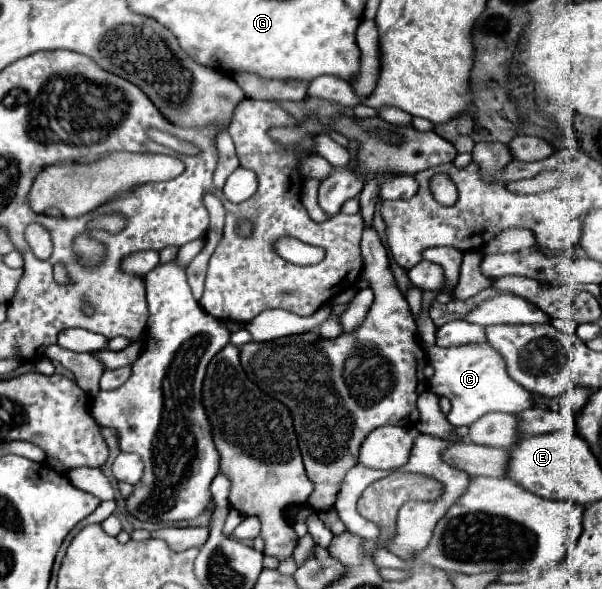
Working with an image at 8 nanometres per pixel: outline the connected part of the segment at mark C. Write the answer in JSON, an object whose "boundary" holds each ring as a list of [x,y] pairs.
{"boundary":[[[488,343],[462,345],[450,349],[434,345],[428,349],[428,363],[434,367],[434,377],[430,379],[430,391],[450,399],[452,409],[448,413],[448,421],[454,421],[454,427],[470,425],[488,411],[522,413],[534,405],[530,393],[526,393],[522,385],[510,379],[504,367],[504,359]]]}

